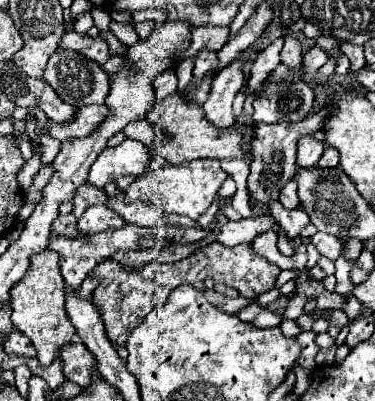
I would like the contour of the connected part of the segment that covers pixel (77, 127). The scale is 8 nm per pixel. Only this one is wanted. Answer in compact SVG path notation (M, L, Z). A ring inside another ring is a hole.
M104 105L80 107L74 121L70 121L66 125L52 123L50 137L58 139L62 143L64 139L80 139L84 135L92 135L92 131L96 131L96 127L100 127L100 123L106 117L108 117L108 107L104 107Z

